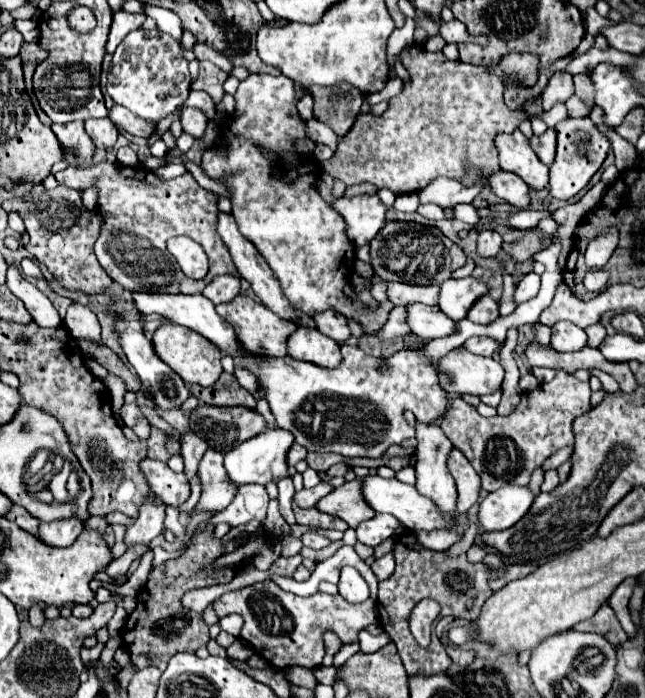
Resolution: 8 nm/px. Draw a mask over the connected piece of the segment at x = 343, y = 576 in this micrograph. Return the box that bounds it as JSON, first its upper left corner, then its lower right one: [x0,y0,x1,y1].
[338,567,368,603]

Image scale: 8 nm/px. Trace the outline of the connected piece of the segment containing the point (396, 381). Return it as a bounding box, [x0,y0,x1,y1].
[134,241,562,457]

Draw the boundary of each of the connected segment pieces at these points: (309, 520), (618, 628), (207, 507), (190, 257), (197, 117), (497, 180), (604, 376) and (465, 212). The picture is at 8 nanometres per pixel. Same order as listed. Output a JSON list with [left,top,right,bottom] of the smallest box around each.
[[294,503,348,531],[580,603,628,645],[194,449,238,513],[168,237,209,276],[180,107,206,139],[490,171,530,209],[592,369,620,393],[454,205,480,227]]

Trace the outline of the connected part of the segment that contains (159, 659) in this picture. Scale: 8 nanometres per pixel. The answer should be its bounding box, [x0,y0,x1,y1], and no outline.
[120,529,220,669]

